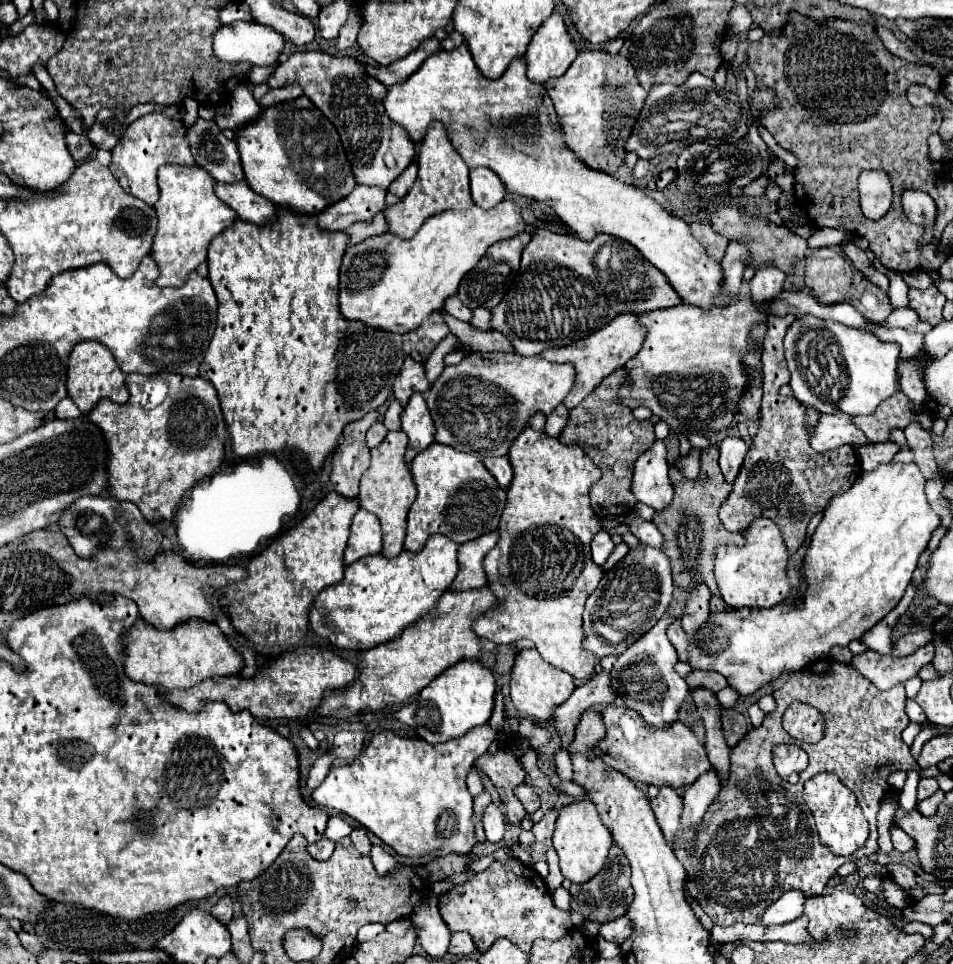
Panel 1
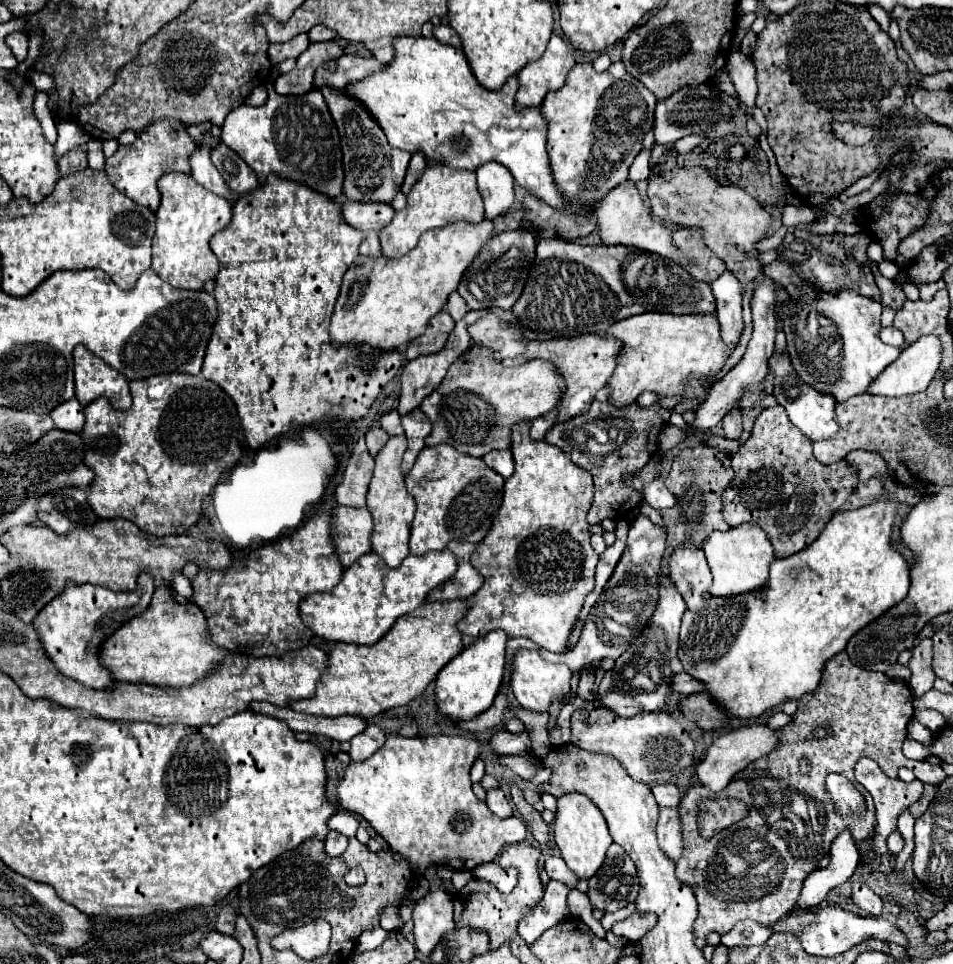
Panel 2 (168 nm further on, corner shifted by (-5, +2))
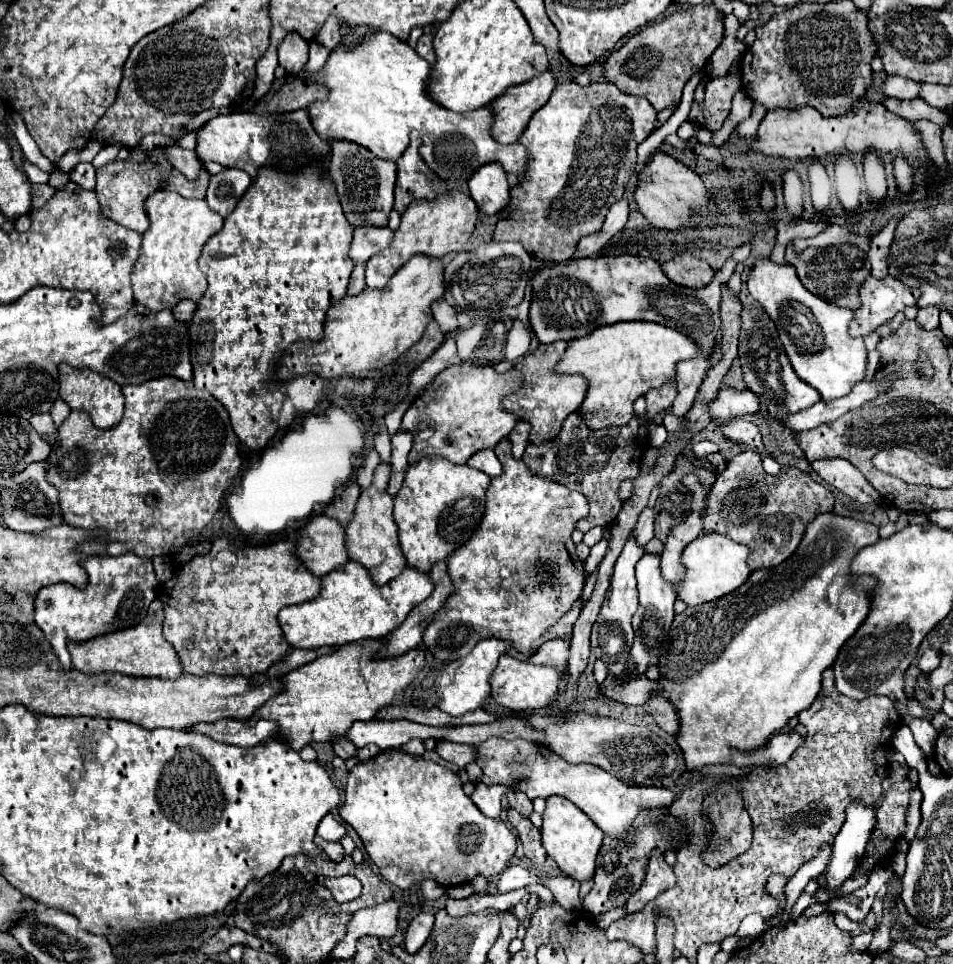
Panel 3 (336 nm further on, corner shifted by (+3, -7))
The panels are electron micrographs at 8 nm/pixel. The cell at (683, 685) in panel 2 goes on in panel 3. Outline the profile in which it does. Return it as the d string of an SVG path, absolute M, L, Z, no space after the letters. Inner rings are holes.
M608 676L604 680L604 684L600 684L602 688L606 688L606 694L610 698L614 698L616 702L622 702L622 704L638 704L638 706L644 706L652 694L656 692L662 692L662 686L654 680L648 680L644 676L640 678L634 678L630 682L624 682L620 686L614 684L614 680Z

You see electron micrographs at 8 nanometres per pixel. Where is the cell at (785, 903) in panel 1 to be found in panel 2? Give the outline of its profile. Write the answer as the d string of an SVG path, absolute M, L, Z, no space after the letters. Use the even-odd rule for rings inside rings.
M846 829L832 843L830 865L826 869L816 869L816 873L810 873L806 877L798 903L808 909L818 907L822 901L826 901L826 895L834 887L846 883L852 877L854 869L858 867L858 861L860 861L858 845L852 833Z

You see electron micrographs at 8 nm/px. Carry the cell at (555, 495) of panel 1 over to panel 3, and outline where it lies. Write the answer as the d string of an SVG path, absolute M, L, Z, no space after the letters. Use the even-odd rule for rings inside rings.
M508 438L500 440L494 452L502 462L504 472L488 486L486 514L476 534L472 534L456 554L448 556L448 572L454 582L454 592L450 602L446 602L442 612L438 612L424 632L424 646L442 662L462 658L478 644L478 640L492 636L512 642L512 646L526 656L536 654L534 644L568 614L584 588L584 562L578 560L576 544L570 538L576 522L588 516L584 494L536 476L522 460L512 456L512 442Z

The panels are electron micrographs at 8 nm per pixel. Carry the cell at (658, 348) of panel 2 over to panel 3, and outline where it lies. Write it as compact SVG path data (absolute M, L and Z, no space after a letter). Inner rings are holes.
M618 322L568 342L568 350L556 370L560 374L584 374L588 378L590 388L580 406L580 414L588 426L598 430L628 424L634 414L634 400L652 388L676 382L678 362L696 358L700 352L696 342L668 326L654 322Z

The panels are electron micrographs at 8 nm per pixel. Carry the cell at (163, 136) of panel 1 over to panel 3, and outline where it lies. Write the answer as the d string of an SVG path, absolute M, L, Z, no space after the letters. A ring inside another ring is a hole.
M156 146L150 152L144 150L130 150L130 156L126 160L116 160L110 162L102 168L96 170L98 174L98 182L96 182L96 194L102 206L102 214L112 218L114 222L132 228L140 234L144 234L148 230L148 214L144 210L144 200L160 190L160 186L164 186L168 182L168 174L172 172L172 164L166 158L166 150L162 146Z

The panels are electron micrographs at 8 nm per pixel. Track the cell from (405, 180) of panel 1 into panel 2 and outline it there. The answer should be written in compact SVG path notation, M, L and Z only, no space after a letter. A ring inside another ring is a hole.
M414 153L412 159L410 159L410 165L408 165L406 179L402 183L402 193L408 195L408 191L412 189L412 185L422 177L424 169L426 169L426 155L424 153Z

